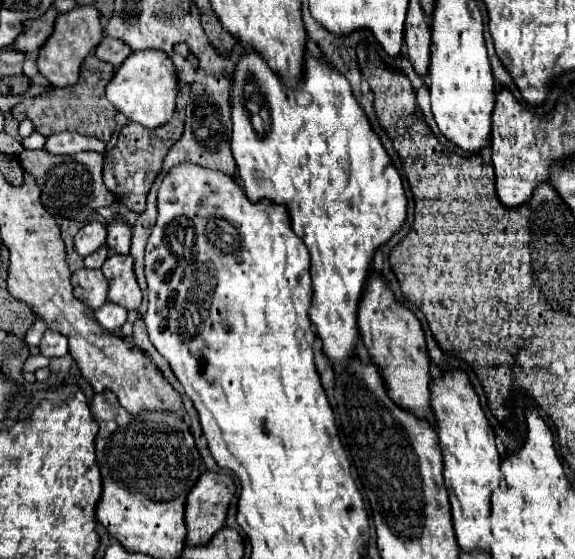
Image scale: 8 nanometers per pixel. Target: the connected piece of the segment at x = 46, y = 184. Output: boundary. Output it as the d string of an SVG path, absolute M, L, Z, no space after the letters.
M25 150L23 156L19 158L23 168L33 176L33 180L41 188L41 204L61 218L87 222L87 218L95 212L95 208L111 206L115 202L115 198L103 184L103 176L101 176L103 156L99 152L53 156L53 154L47 154L47 150Z

